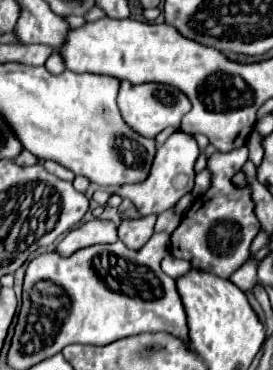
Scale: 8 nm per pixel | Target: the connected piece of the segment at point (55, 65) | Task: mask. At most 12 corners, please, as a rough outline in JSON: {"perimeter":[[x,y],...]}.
{"perimeter":[[58,52],[46,60],[46,70],[62,74],[66,70]]}

